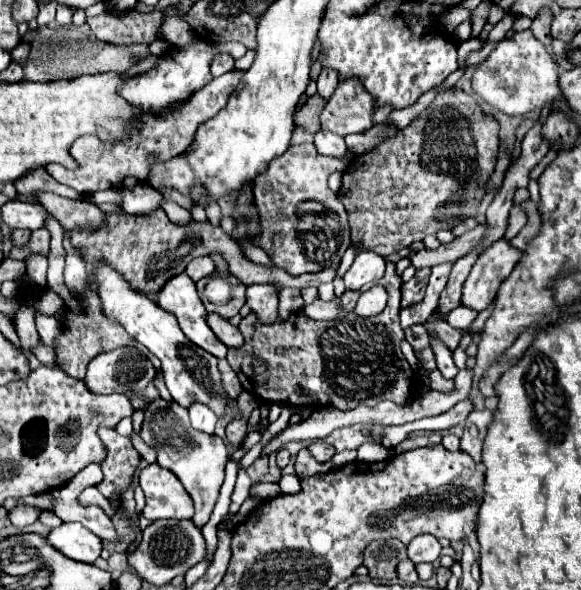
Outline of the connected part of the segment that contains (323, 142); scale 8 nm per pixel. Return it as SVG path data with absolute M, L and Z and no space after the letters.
M319 130L315 134L315 148L319 154L323 156L333 156L337 160L345 160L347 158L347 146L345 140L333 132L323 132Z

